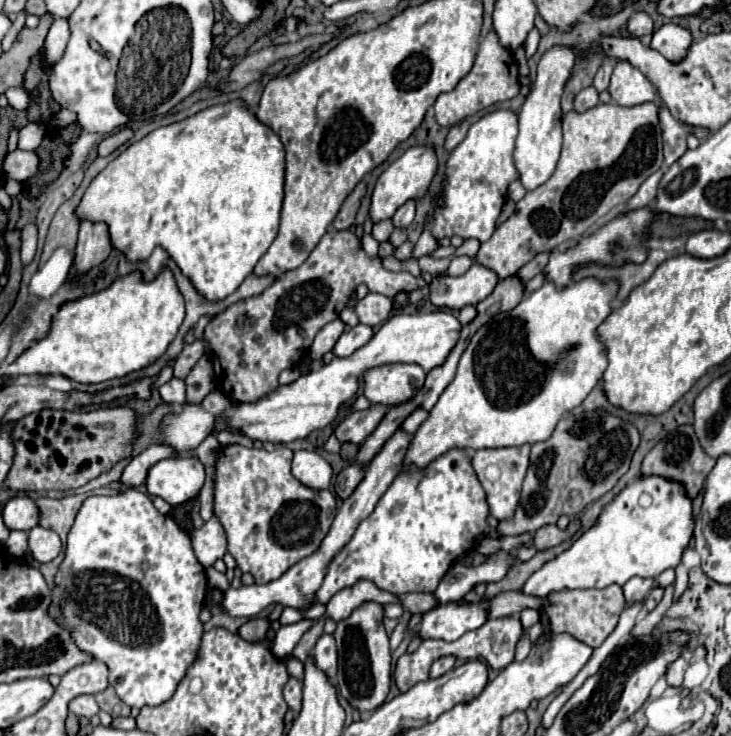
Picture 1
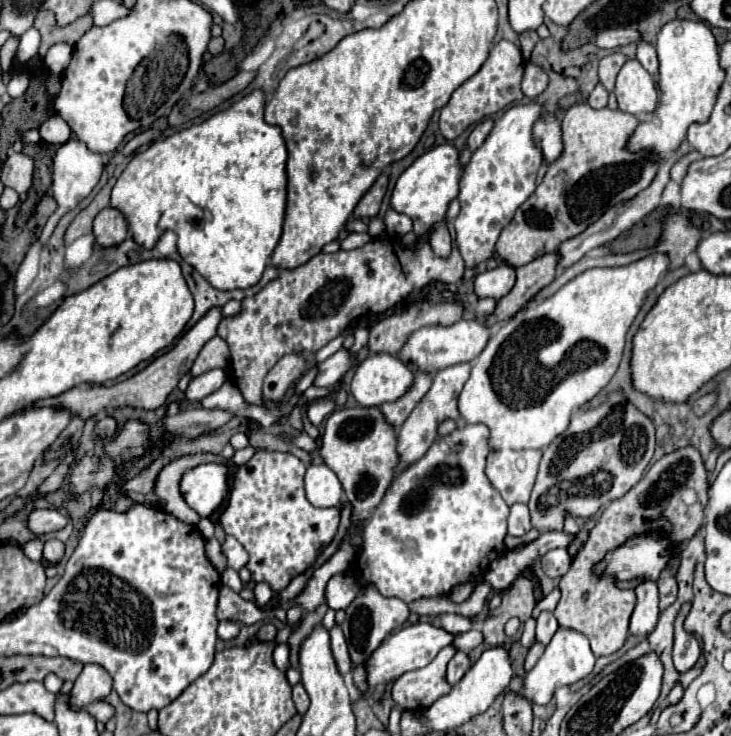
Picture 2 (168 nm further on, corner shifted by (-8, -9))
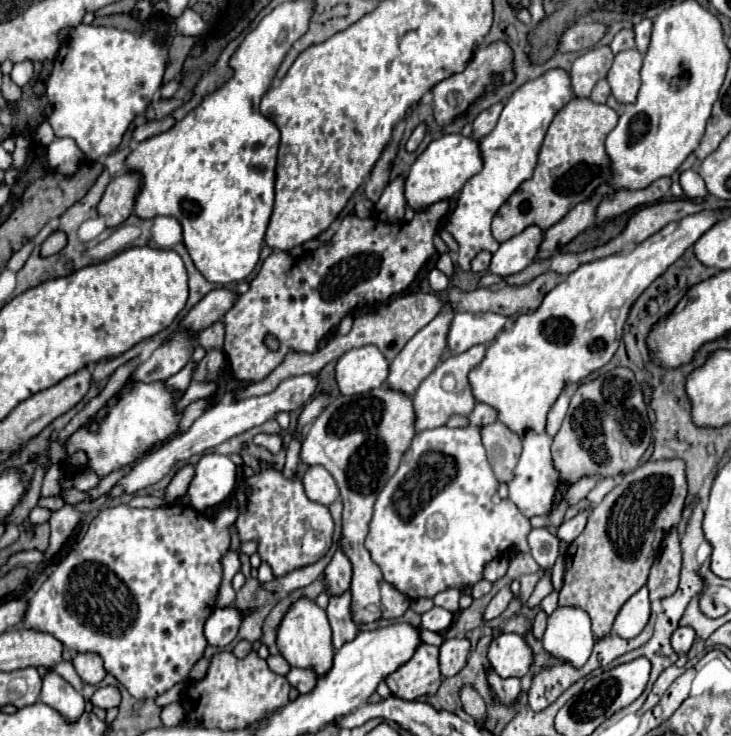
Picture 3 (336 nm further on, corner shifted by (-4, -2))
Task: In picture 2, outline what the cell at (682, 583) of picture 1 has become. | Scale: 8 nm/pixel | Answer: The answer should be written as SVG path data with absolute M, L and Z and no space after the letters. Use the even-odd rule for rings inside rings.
M690 602L682 606L676 618L676 625L674 625L674 649L672 649L672 659L674 659L674 667L676 667L680 673L692 669L694 663L698 661L698 657L700 657L700 643L698 643L698 639L696 639L692 633L688 633L688 631L684 631L683 629L683 623L689 613L690 607Z

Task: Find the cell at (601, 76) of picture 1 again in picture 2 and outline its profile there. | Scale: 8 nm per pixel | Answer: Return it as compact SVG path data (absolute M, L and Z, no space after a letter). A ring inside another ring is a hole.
M610 53L608 57L604 57L600 61L600 83L612 91L614 89L614 81L618 71L622 69L622 65L626 63L626 55L624 53Z

